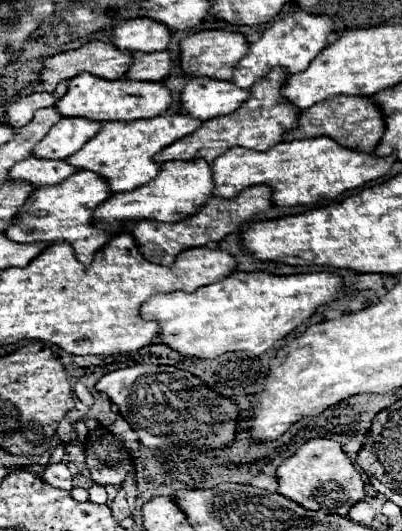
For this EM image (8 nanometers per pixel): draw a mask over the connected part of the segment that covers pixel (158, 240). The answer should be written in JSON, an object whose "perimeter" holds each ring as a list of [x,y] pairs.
{"perimeter":[[[249,186],[235,198],[217,198],[217,196],[211,198],[197,214],[193,214],[187,220],[179,220],[179,222],[171,222],[171,224],[157,222],[157,220],[139,220],[133,226],[131,234],[137,240],[141,254],[149,262],[155,262],[161,266],[171,266],[177,258],[177,252],[181,252],[185,248],[193,248],[193,246],[207,246],[209,242],[219,242],[227,234],[235,232],[241,224],[251,220],[255,214],[269,210],[271,194],[273,194],[273,190],[267,186]]]}

